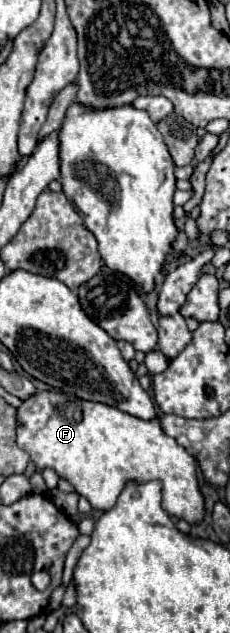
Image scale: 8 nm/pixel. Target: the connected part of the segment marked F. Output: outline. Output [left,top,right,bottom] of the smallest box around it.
[18,392,206,524]

